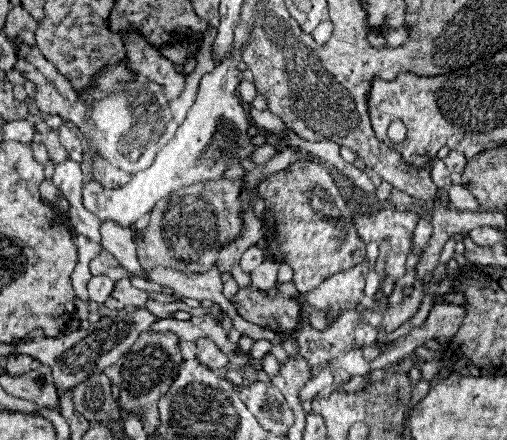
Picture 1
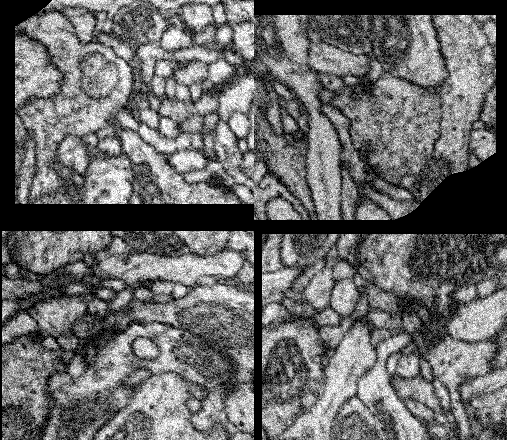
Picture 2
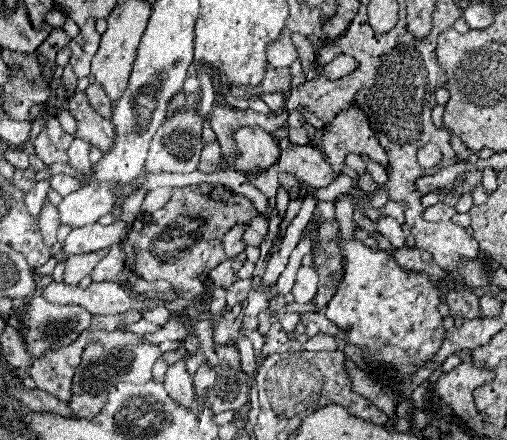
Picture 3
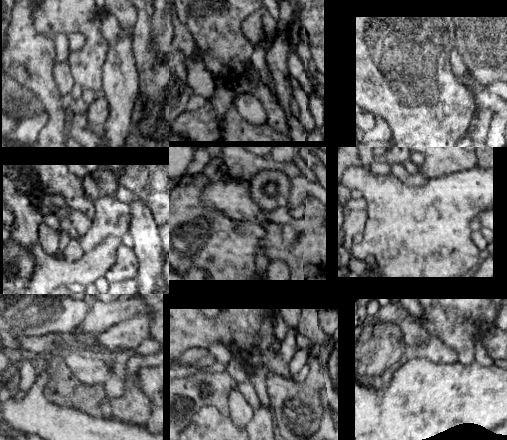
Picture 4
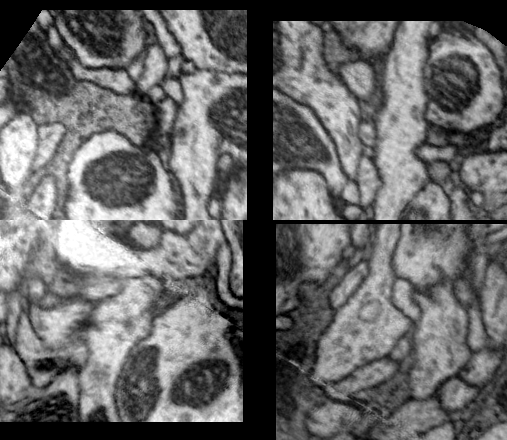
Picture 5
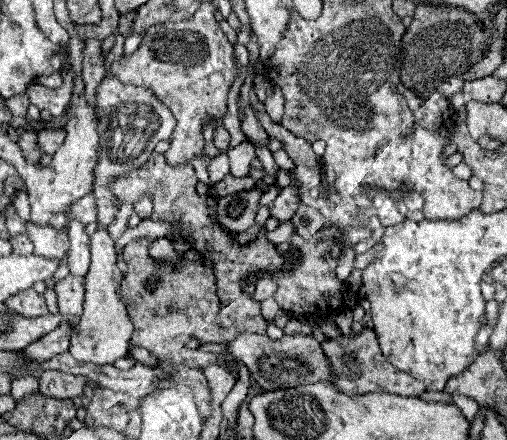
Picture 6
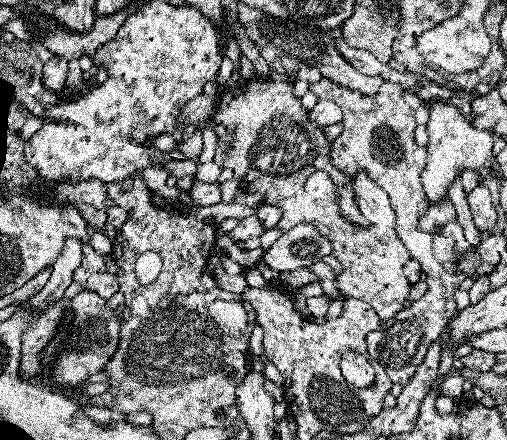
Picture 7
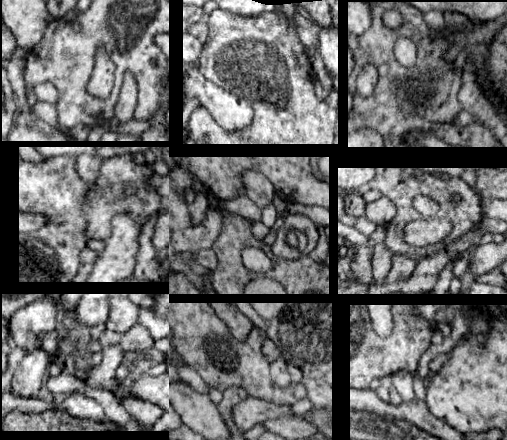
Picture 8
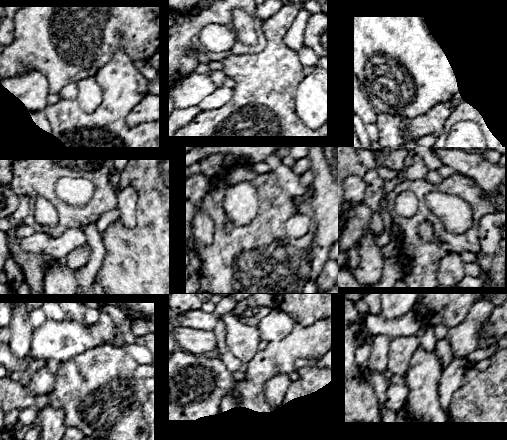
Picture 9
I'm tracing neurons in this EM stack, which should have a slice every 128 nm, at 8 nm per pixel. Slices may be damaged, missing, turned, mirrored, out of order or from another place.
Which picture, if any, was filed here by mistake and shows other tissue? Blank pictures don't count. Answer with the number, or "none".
5

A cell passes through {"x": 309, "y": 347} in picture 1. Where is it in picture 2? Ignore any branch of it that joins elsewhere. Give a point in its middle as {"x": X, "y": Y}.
{"x": 158, "y": 191}

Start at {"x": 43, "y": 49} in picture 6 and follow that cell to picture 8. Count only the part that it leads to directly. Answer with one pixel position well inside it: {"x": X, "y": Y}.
{"x": 127, "y": 19}

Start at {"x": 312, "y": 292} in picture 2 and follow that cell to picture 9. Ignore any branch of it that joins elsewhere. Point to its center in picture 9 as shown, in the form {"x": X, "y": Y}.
{"x": 184, "y": 298}

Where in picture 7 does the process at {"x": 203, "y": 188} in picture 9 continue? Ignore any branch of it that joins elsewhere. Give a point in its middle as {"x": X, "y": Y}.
{"x": 206, "y": 171}

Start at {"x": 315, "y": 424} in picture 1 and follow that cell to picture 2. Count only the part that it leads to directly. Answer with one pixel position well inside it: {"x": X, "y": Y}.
{"x": 85, "y": 22}

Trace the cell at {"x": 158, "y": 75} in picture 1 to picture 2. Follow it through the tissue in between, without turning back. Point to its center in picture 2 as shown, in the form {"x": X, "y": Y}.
{"x": 325, "y": 57}

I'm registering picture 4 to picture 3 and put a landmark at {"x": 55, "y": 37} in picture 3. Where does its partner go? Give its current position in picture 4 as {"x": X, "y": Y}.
{"x": 53, "y": 55}

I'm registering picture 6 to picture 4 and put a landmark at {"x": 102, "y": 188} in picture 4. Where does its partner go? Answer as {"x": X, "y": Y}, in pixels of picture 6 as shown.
{"x": 62, "y": 182}

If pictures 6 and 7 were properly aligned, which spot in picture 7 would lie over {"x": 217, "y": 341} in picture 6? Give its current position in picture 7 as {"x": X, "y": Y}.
{"x": 374, "y": 87}

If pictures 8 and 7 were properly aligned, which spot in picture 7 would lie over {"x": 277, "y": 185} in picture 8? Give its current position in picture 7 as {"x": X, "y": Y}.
{"x": 303, "y": 308}

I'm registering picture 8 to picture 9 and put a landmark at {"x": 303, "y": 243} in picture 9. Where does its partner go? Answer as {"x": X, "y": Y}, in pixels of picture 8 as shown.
{"x": 323, "y": 373}

